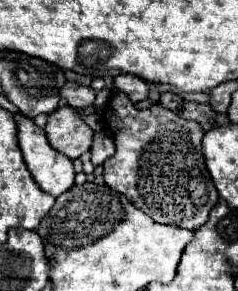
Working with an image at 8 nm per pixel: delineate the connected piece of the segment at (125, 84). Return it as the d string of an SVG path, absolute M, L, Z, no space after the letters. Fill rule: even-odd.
M122 74L122 76L116 76L114 78L114 88L124 92L134 104L136 102L142 102L148 98L148 92L146 92L146 80L134 76L134 74Z

